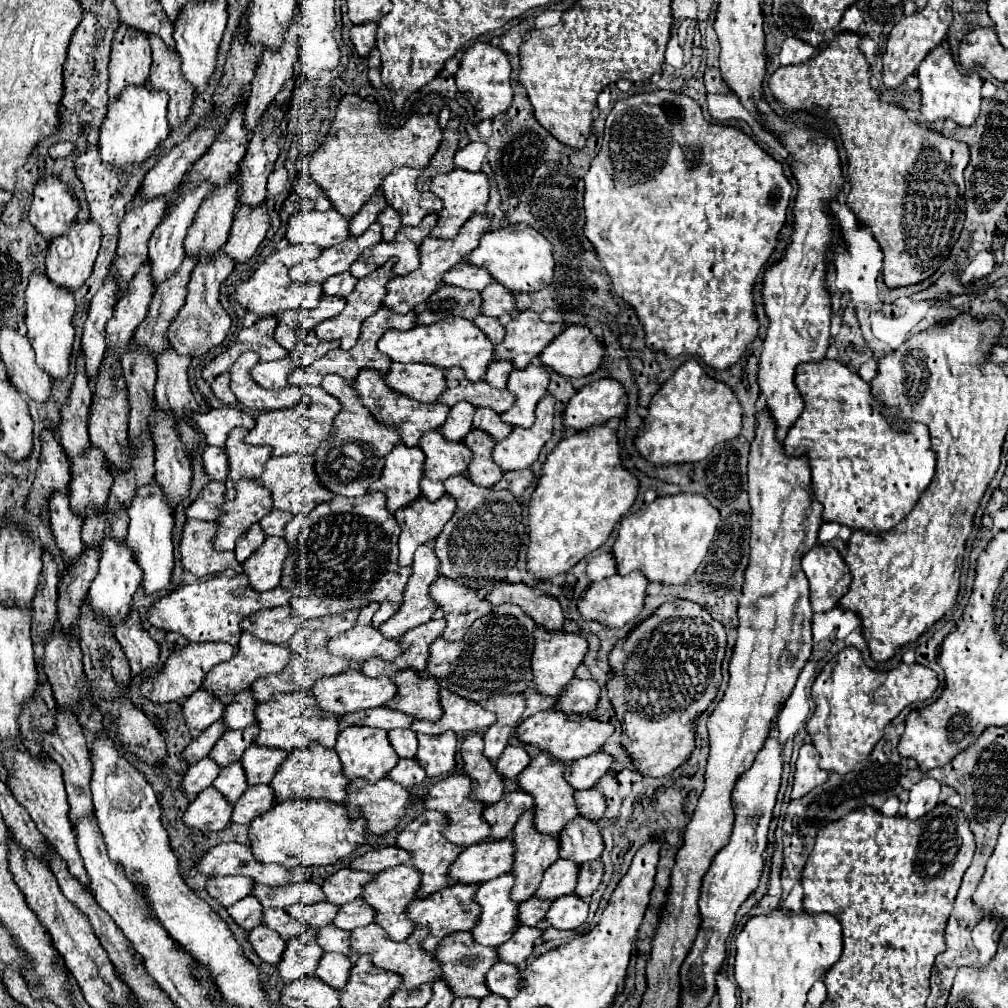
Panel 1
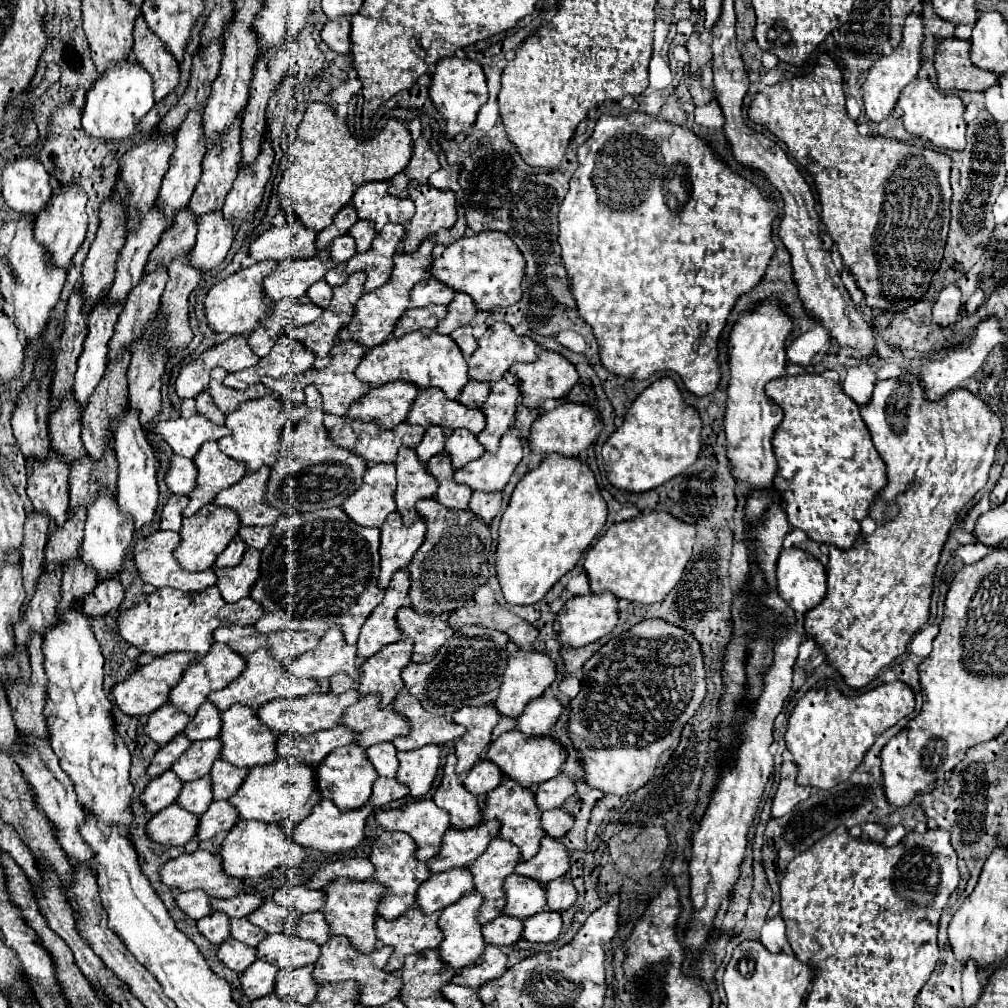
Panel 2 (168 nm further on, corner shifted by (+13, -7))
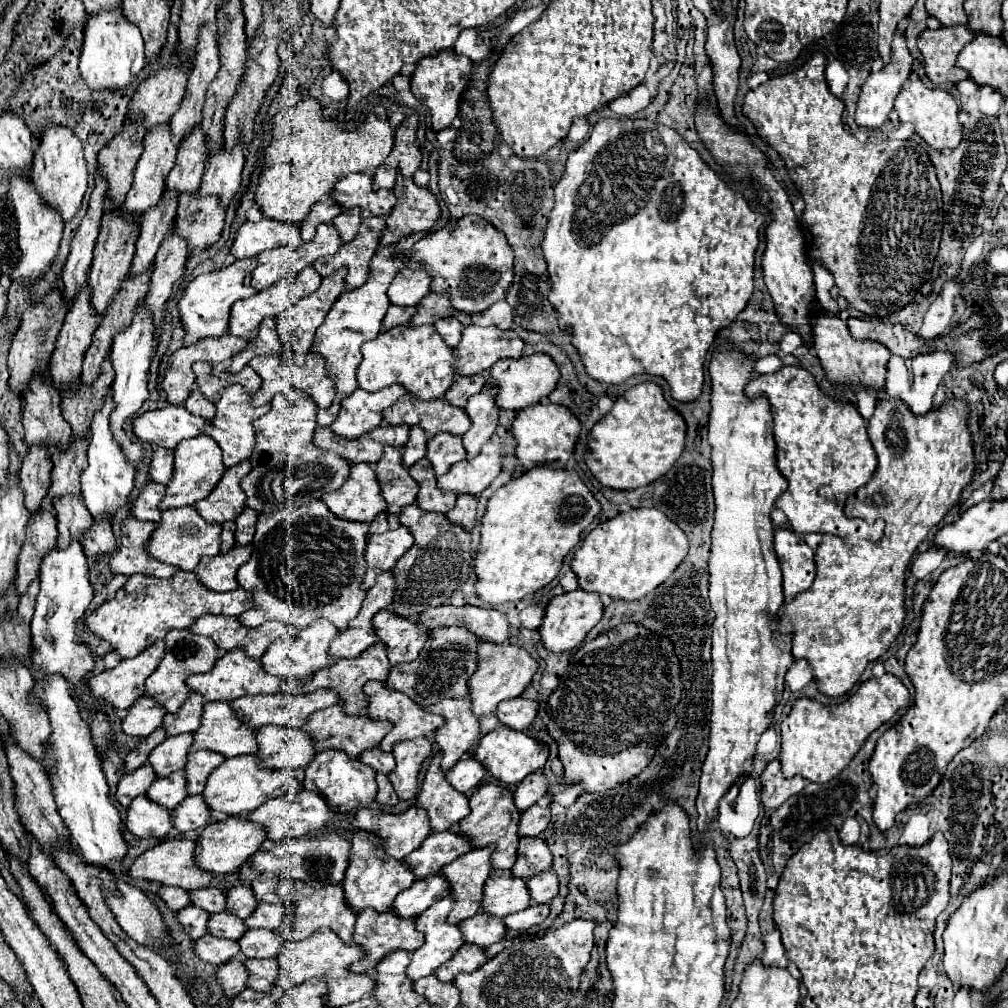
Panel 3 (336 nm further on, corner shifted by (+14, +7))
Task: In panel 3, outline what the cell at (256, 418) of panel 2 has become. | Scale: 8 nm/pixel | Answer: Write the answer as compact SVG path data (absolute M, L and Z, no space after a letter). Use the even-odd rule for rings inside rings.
M229 385L229 387L221 389L221 399L215 403L217 413L211 419L211 425L205 427L205 431L203 431L205 435L211 435L217 441L217 445L223 449L225 467L233 467L233 465L241 463L243 459L249 459L249 453L253 451L253 445L255 445L255 431L253 431L251 423L271 409L269 405L253 407L249 403L249 397L251 395L241 385Z

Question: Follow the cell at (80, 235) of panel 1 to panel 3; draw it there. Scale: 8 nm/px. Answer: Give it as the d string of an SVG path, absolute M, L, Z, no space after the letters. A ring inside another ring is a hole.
M51 125L49 129L45 129L45 133L39 137L39 147L35 149L31 177L41 197L47 203L55 205L65 221L73 219L87 191L87 167L79 137L71 129L65 129L63 125Z

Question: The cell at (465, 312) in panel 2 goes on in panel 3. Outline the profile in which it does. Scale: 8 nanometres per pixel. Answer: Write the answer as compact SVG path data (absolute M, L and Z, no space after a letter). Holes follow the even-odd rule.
M429 293L419 301L417 313L411 317L409 325L413 325L413 327L433 325L437 319L449 317L451 313L453 313L453 307L445 293Z

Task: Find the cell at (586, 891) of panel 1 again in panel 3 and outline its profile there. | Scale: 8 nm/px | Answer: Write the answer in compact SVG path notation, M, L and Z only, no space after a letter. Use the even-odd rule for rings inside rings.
M553 869L539 873L527 881L527 889L535 903L549 903L557 895L557 875Z

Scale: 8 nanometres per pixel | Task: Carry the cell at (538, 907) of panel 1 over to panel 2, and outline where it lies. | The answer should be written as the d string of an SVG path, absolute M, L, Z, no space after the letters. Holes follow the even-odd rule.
M500 915L482 927L486 943L494 945L514 945L522 939L522 919L510 919L510 915Z

